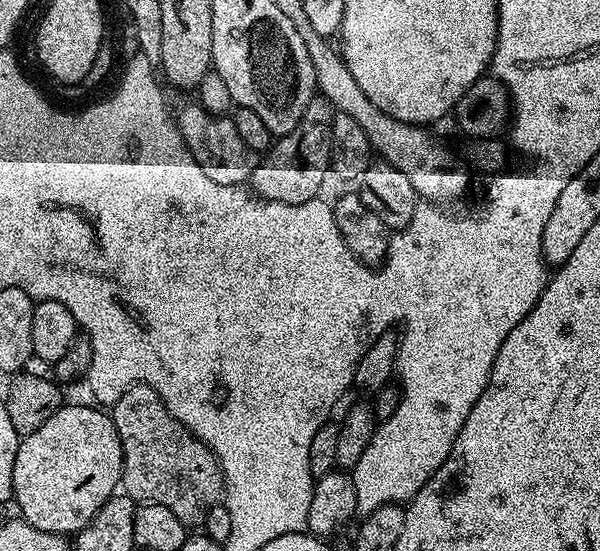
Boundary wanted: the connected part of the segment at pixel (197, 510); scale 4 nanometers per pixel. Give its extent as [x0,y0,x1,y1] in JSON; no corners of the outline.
[110,384,224,526]

